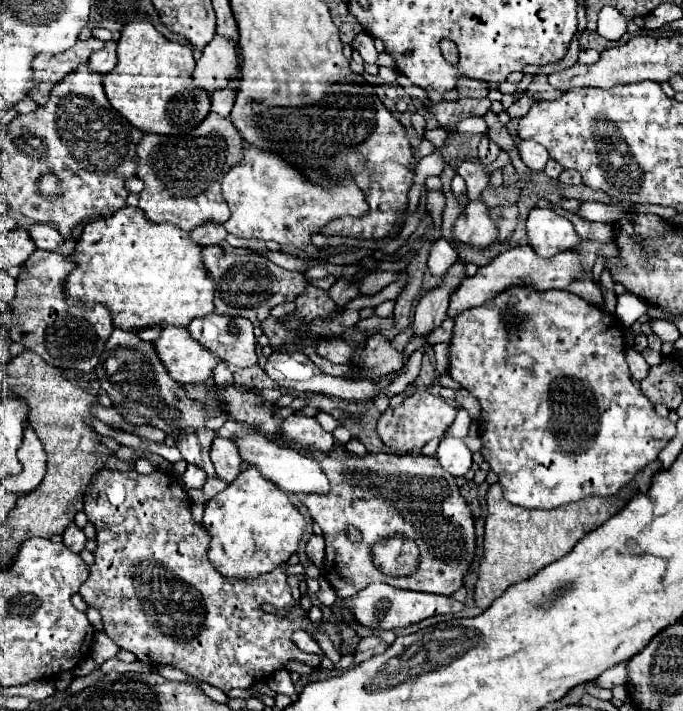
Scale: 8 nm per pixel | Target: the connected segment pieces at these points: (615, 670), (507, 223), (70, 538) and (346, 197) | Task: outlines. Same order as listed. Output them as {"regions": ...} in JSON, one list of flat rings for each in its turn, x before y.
{"regions":[[[619,663,619,665,607,669,599,679,595,679,595,685,597,685,597,687,603,687,603,689,613,689,615,685,625,683,625,679,627,679,625,663]],[[509,205,509,207,495,207,489,209,491,219,495,221,499,235,497,235,497,243,505,243,507,239,511,239,515,227,517,227,517,207]],[[71,523,63,533,63,543,75,553,81,553,85,549,85,541,87,541,85,533,75,523]],[[247,143,243,147,243,161,231,167,223,177,223,195,231,209,231,217,225,223,227,233,231,234,225,240,233,247,249,248,261,254,269,253,264,241,277,241,279,245,289,247,311,245,311,237,321,233,321,229,333,219,345,215,361,217,367,215,369,209,365,193,357,189,351,175,345,179,333,179,331,189,325,189,307,181,307,177,297,169,291,169,291,165,281,157,275,157,275,153,255,149,255,145]]]}

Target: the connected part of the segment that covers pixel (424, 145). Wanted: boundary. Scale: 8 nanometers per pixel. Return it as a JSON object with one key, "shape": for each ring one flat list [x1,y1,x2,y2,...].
{"shape":[[424,138,417,151,415,151,413,159,410,163,411,168,415,169,421,158,433,153,435,148,428,139]]}

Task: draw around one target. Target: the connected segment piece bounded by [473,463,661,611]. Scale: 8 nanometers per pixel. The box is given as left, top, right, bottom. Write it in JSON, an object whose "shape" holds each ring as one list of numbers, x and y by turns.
{"shape":[[651,463,641,471,629,485,625,485,619,495,611,497,591,497,575,503,567,503,557,509,523,509,517,505,509,505,503,497,501,485,495,483,489,487,485,497,487,517,485,517,485,541,483,541,483,557,479,561,479,579,475,585,473,601,483,611,511,585,533,577,545,565,561,559,565,553,573,549,573,545,587,535,589,531,603,525,613,513,617,513,639,489,649,489,653,473,657,473,659,463]]}

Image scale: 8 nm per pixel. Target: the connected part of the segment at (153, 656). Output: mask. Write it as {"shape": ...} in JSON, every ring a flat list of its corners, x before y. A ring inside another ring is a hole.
{"shape":[[103,469,87,485,85,515,97,531,97,551,91,575,81,585,79,595,89,607,101,613,105,625,103,631,119,645,119,649,131,651,139,661,149,665,173,665,199,681,219,687,223,693,265,681,275,671,283,669,283,663,293,659,303,661,309,667,319,665,317,655,303,653,291,641,291,633,297,629,315,635,315,625,303,617,301,607,289,611,293,597,281,567,267,575,243,581,227,581,217,573,207,559,211,537,203,525,193,521,187,495,175,477,161,471,139,475,135,471,121,473],[265,603,285,611,285,615,265,613]]}

